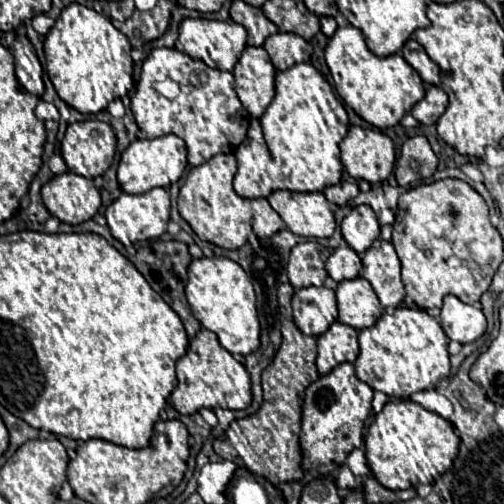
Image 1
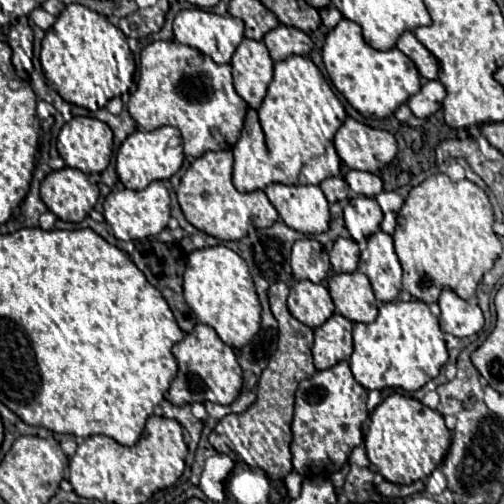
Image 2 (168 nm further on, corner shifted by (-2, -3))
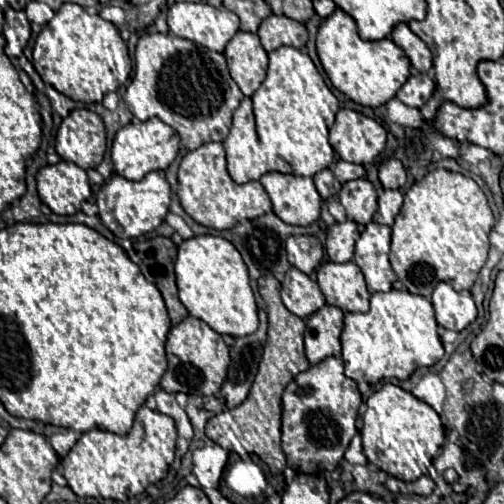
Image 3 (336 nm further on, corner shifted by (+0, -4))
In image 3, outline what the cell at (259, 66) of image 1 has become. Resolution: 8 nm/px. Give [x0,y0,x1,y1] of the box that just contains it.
[224,32,268,96]

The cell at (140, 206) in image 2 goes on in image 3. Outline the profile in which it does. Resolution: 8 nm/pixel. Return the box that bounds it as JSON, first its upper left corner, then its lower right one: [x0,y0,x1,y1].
[96,172,170,238]

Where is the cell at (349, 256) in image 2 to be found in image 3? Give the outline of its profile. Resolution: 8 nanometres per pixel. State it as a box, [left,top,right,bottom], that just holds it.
[326,222,360,262]

